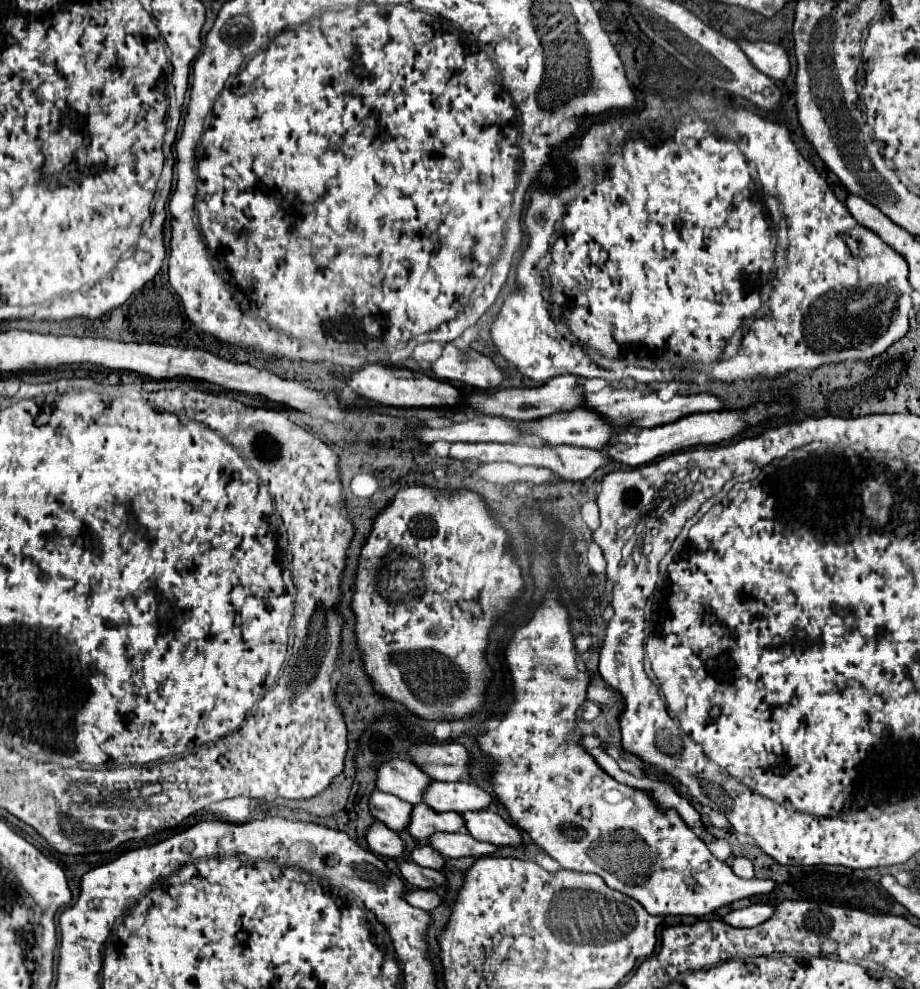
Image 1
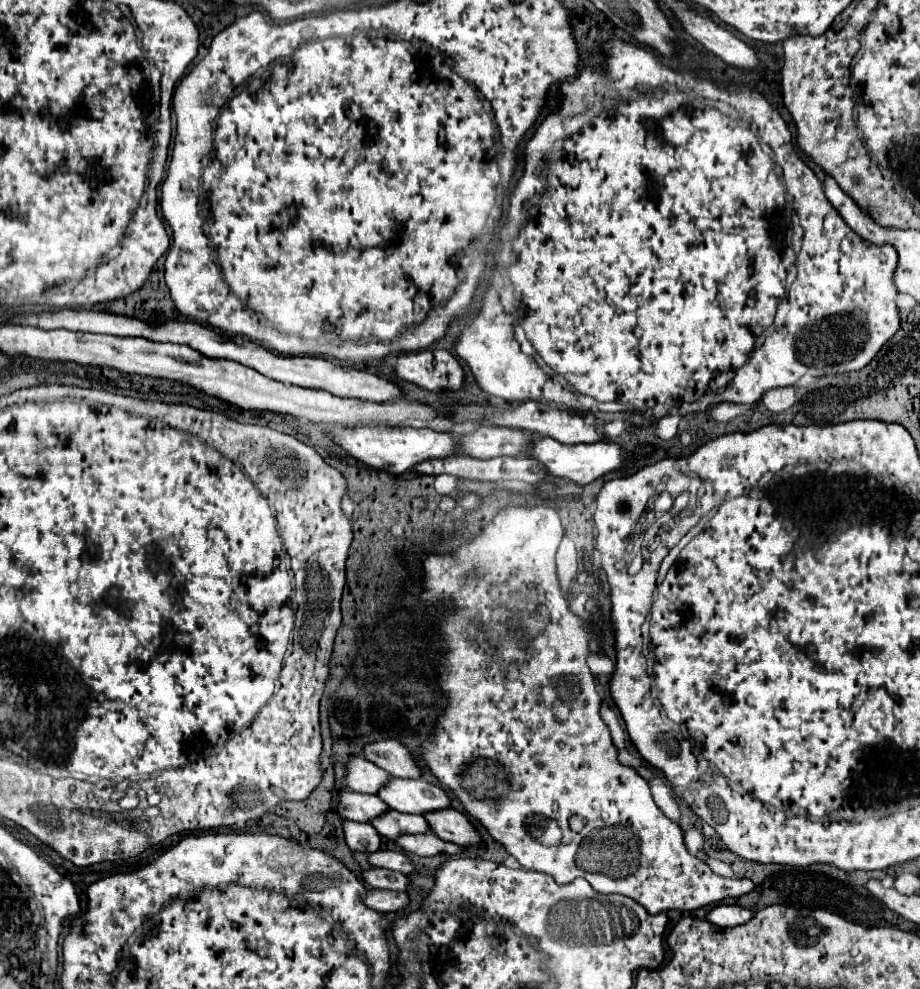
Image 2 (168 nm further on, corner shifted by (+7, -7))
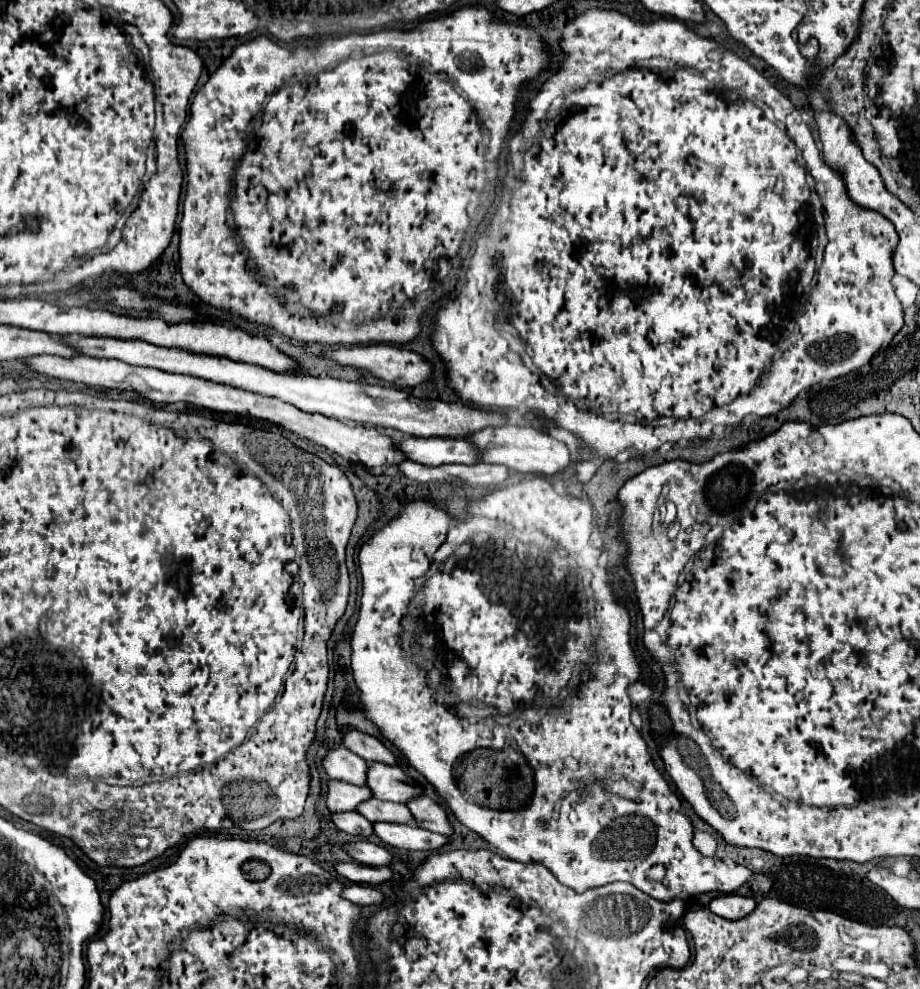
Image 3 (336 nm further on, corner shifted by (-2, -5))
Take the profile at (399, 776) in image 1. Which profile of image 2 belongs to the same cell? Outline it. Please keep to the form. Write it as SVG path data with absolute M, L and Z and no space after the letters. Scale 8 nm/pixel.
M362 756L350 758L346 764L346 788L352 792L364 792L364 794L376 794L380 786L384 786L390 780L390 774L378 768L376 764L370 764Z

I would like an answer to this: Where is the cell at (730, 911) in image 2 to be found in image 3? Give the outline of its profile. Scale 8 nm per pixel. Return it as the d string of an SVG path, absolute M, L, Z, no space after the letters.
M723 894L711 900L709 910L727 920L741 920L741 918L747 918L755 910L755 900L737 896L737 894Z

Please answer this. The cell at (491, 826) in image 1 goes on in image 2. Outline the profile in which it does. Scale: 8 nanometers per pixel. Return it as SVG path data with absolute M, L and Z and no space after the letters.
M442 808L440 812L426 812L422 816L426 818L430 830L442 840L454 842L458 846L480 842L480 836L476 834L470 820L454 808Z

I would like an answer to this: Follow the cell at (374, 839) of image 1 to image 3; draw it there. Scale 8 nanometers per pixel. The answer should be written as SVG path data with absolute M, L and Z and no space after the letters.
M345 812L345 814L333 814L333 822L339 830L351 834L351 836L361 836L369 838L373 836L373 824L365 820L359 812Z

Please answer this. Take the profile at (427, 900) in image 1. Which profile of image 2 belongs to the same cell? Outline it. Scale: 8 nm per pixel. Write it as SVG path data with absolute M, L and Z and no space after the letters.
M368 890L362 902L376 910L376 912L398 912L408 904L406 892L392 892L392 890Z

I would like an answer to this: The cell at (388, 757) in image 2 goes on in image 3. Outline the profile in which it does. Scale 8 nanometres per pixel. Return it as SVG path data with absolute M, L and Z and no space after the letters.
M351 730L349 734L345 734L343 744L367 762L383 762L389 766L397 764L397 760L393 758L393 752L379 738L363 734L359 730Z

